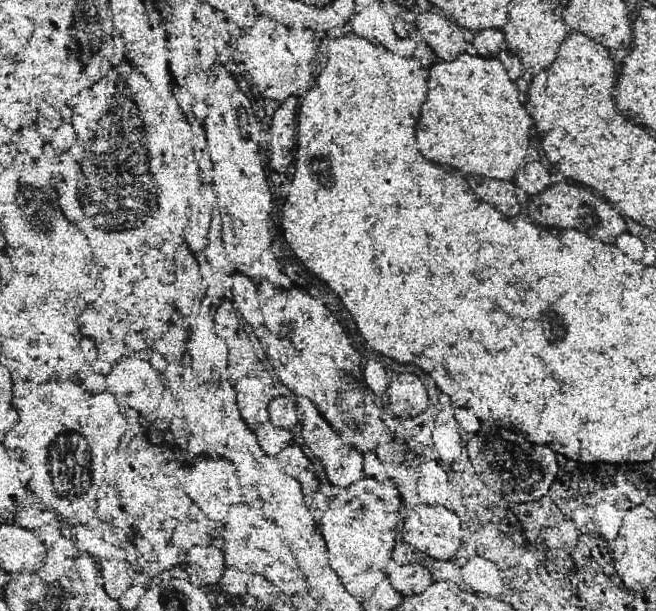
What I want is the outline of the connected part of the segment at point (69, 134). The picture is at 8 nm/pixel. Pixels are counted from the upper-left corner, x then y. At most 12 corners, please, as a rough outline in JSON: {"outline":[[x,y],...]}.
{"outline":[[61,123],[53,135],[53,149],[67,151],[75,143],[71,123]]}

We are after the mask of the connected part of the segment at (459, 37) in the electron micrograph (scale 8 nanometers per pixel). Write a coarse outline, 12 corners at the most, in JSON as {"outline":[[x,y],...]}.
{"outline":[[421,11],[417,27],[443,59],[465,47],[463,31],[439,11]]}

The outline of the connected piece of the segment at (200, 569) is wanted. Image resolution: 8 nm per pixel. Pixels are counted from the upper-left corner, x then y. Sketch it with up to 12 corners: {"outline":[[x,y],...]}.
{"outline":[[213,545],[189,549],[187,563],[203,583],[219,583],[225,553]]}

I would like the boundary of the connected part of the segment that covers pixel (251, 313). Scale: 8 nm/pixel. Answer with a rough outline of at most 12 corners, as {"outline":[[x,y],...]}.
{"outline":[[231,275],[231,301],[251,331],[261,327],[259,285]]}

